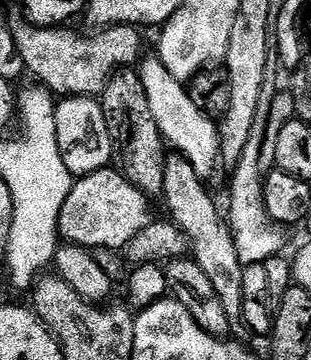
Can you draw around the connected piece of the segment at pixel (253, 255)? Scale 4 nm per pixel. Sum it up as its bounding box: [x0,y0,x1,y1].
[228,91,287,267]

